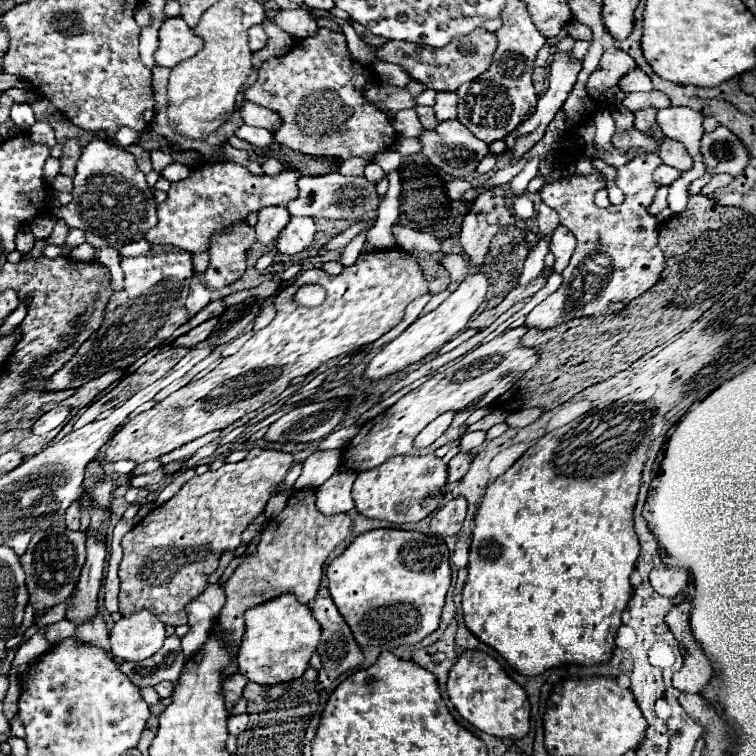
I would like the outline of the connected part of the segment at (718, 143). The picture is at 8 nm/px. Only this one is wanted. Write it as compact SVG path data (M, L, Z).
M718 125L710 135L704 135L700 145L710 173L730 173L736 177L748 167L748 147L724 125Z

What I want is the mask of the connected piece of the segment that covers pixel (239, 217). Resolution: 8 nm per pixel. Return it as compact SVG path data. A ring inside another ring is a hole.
M236 163L198 165L184 181L172 183L168 199L158 205L158 225L146 233L152 245L176 245L190 253L206 251L210 235L234 221L244 221L250 211L258 211L268 205L288 205L298 197L300 173L286 165L276 175L254 175L246 167Z

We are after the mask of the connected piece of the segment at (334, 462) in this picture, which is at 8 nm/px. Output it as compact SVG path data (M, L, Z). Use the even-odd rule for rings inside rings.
M316 449L302 463L302 473L300 473L294 487L318 489L340 467L340 457L342 457L342 449L328 449L328 451Z

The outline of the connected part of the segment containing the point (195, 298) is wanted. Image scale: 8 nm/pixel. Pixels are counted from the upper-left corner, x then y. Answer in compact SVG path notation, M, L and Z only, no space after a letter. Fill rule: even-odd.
M194 277L194 279L192 279L192 285L190 285L190 295L188 295L188 299L186 299L186 311L188 311L190 315L196 315L196 313L202 311L210 301L212 301L212 297L210 297L208 287L204 287L202 281L198 281L198 277Z

